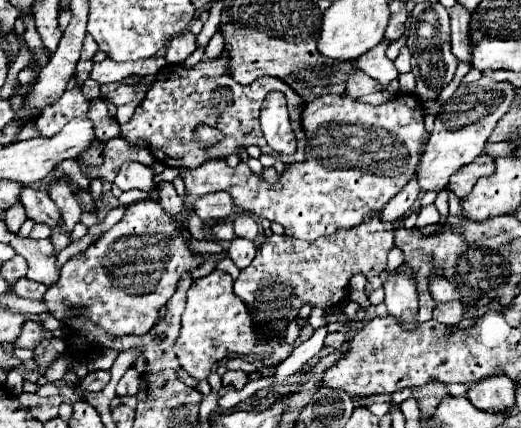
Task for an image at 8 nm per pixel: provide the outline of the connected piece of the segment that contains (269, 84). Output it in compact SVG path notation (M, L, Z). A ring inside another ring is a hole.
M224 51L214 59L200 61L194 67L168 63L164 69L160 69L160 73L156 73L154 83L150 85L144 101L136 107L132 121L120 127L122 137L132 141L134 145L138 143L138 139L148 141L150 153L166 167L196 167L208 159L226 159L232 153L240 153L240 149L246 149L248 145L256 145L262 149L262 153L272 155L272 149L268 149L266 139L260 131L258 115L264 97L276 89L286 95L290 109L290 123L298 137L298 153L292 157L292 161L294 163L304 161L306 133L302 129L302 109L304 109L302 97L296 91L292 91L290 85L271 76L262 76L252 85L244 87L238 81L234 81L234 77L230 75L228 63L230 63L228 51ZM200 123L220 129L224 133L224 141L208 149L200 149L194 143L194 127Z

